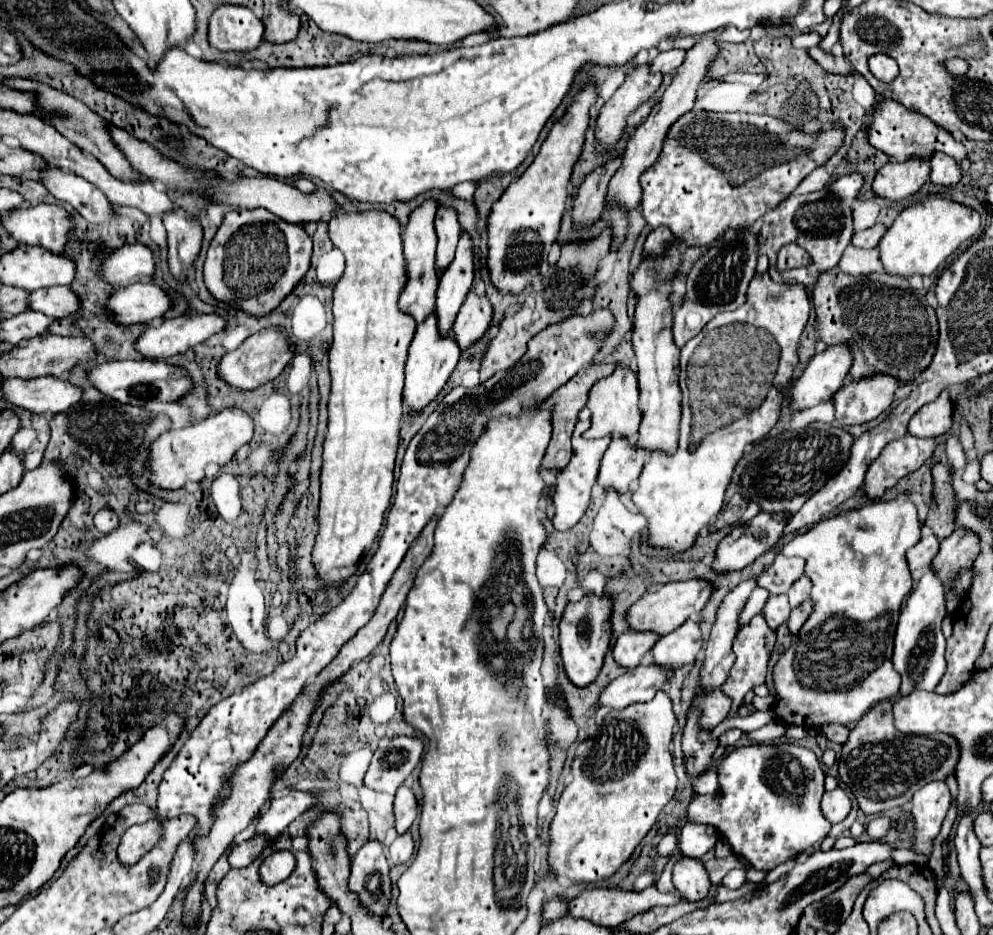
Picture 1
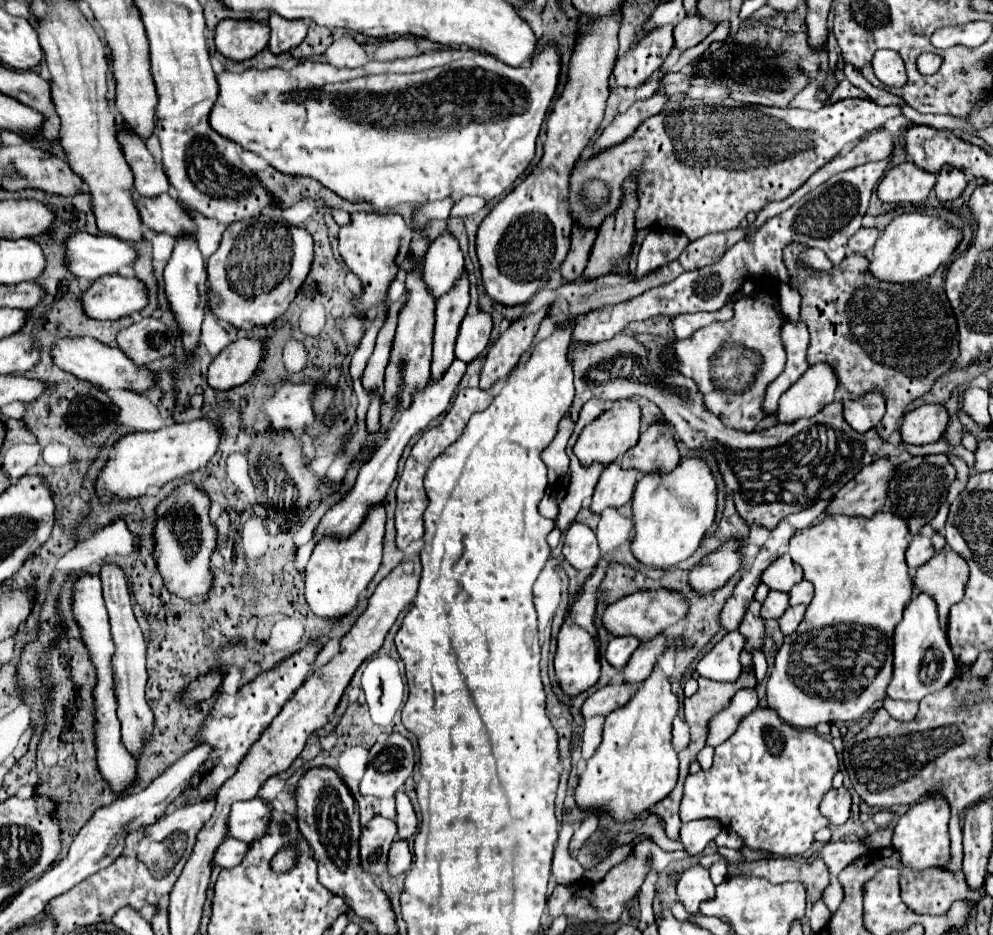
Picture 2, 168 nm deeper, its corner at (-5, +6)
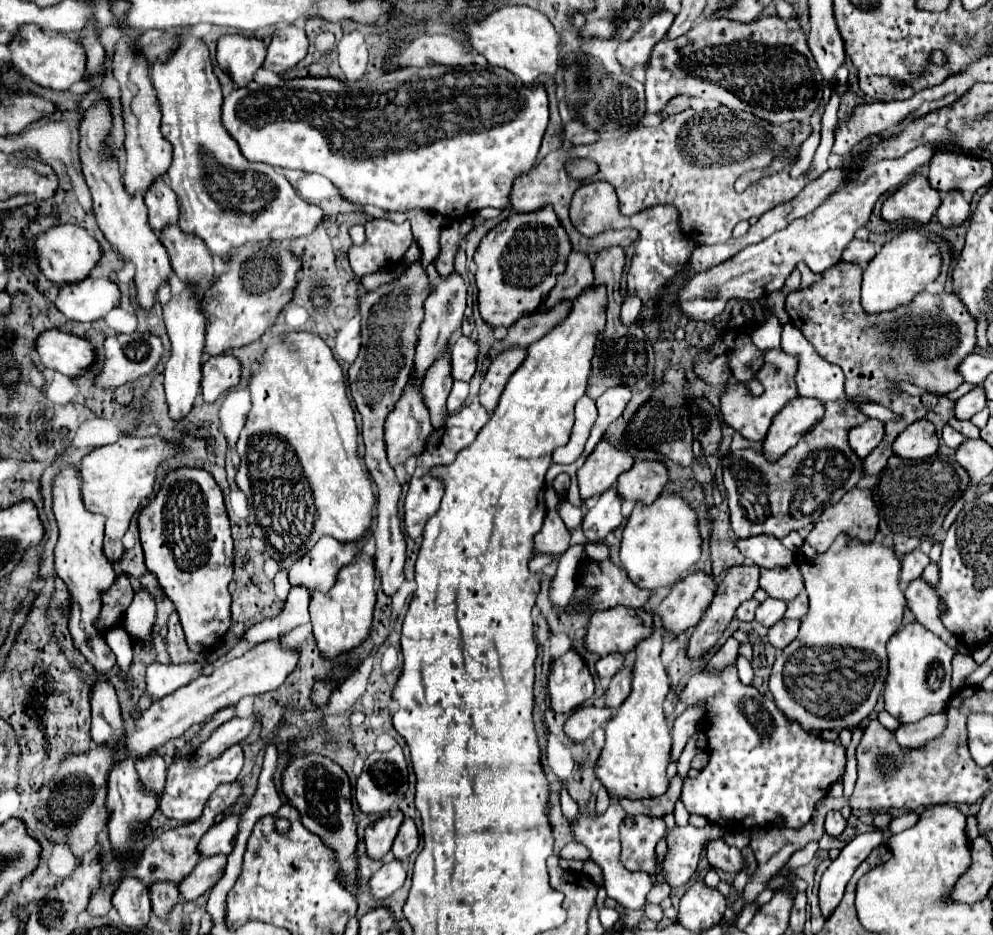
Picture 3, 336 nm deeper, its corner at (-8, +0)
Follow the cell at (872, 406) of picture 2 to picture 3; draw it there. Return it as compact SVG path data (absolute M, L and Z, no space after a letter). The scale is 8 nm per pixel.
M868 420L856 430L850 430L850 448L856 452L858 458L866 458L884 438L884 424L876 420Z

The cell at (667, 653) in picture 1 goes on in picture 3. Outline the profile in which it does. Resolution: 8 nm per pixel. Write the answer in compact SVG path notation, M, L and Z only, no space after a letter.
M626 654L626 666L616 674L612 676L612 682L606 690L606 700L604 700L604 706L606 708L612 708L616 710L620 706L620 702L624 702L624 696L628 696L628 690L630 690L630 666L632 666L632 654Z

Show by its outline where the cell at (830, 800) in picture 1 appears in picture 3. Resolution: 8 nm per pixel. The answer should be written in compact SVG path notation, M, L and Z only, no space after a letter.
M830 810L826 814L826 834L828 836L840 836L846 828L846 820L842 818L842 814L838 810Z

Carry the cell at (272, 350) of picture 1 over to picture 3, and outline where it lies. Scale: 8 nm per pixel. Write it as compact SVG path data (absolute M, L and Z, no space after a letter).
M220 354L202 364L202 398L214 402L240 380L240 364L230 354Z

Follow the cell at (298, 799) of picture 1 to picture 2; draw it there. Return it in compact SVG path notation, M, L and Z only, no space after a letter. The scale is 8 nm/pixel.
M259 796L233 804L229 814L229 836L243 842L253 842L265 836L271 824L271 812L273 808Z

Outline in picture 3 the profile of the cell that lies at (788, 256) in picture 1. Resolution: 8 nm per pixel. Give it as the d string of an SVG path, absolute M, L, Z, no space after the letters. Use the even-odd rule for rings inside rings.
M838 262L836 266L824 270L822 278L816 284L792 292L786 298L786 310L790 314L790 322L804 334L804 338L816 348L816 352L820 356L824 356L828 362L838 364L842 368L842 372L846 376L844 392L848 396L866 396L866 398L872 398L872 402L878 402L878 404L890 408L892 412L902 414L904 422L888 422L886 436L880 442L880 446L876 446L876 450L872 450L870 456L866 456L862 460L864 476L876 476L886 466L888 458L892 456L892 442L896 440L896 436L908 424L922 420L936 406L936 402L938 402L936 394L956 390L964 382L960 378L960 374L956 374L956 370L952 370L952 366L956 366L956 362L960 362L960 358L964 358L964 354L970 354L974 350L976 318L966 310L966 306L962 304L962 300L956 294L948 294L948 292L942 292L942 294L922 292L916 296L916 302L912 302L912 306L900 306L900 310L892 310L892 314L864 314L864 310L860 306L860 278L862 278L860 266ZM898 380L914 382L916 386L928 388L930 392L936 392L936 394L926 394L920 398L912 398L906 392L900 392L898 396L888 394L888 388L896 388L894 382L898 382Z

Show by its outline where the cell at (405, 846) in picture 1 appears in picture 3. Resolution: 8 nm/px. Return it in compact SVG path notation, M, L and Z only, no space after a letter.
M390 860L386 864L382 864L382 868L368 880L368 888L370 888L370 896L374 900L386 900L390 894L394 894L406 880L406 868L404 862L396 862Z

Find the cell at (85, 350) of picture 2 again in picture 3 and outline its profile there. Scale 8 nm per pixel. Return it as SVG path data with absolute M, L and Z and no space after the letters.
M58 328L44 330L36 338L36 352L46 368L66 376L80 376L94 362L94 346L86 338Z

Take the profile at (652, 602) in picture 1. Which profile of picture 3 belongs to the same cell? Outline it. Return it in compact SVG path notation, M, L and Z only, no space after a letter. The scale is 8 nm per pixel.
M614 606L608 610L598 610L590 616L586 626L584 646L588 652L606 656L612 652L628 654L632 646L644 634L650 634L654 626L654 616L644 610L628 610L622 606Z

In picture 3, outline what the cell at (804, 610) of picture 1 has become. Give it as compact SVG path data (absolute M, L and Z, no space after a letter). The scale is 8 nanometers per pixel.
M780 620L776 622L772 628L768 628L768 642L774 646L774 648L786 648L796 636L798 636L798 626L800 622L798 620Z

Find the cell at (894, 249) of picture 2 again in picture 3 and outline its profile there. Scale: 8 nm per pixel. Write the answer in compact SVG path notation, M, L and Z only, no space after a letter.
M906 230L892 238L882 250L868 262L862 278L862 308L868 314L890 312L898 306L906 306L920 294L930 282L936 280L940 272L940 252L934 242L918 234L916 230Z

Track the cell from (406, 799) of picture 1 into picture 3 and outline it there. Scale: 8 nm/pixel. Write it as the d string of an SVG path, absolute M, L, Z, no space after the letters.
M406 818L404 824L400 826L400 832L392 844L392 854L396 860L406 860L416 848L418 848L418 842L420 842L420 836L418 836L418 830L416 830L416 824Z

